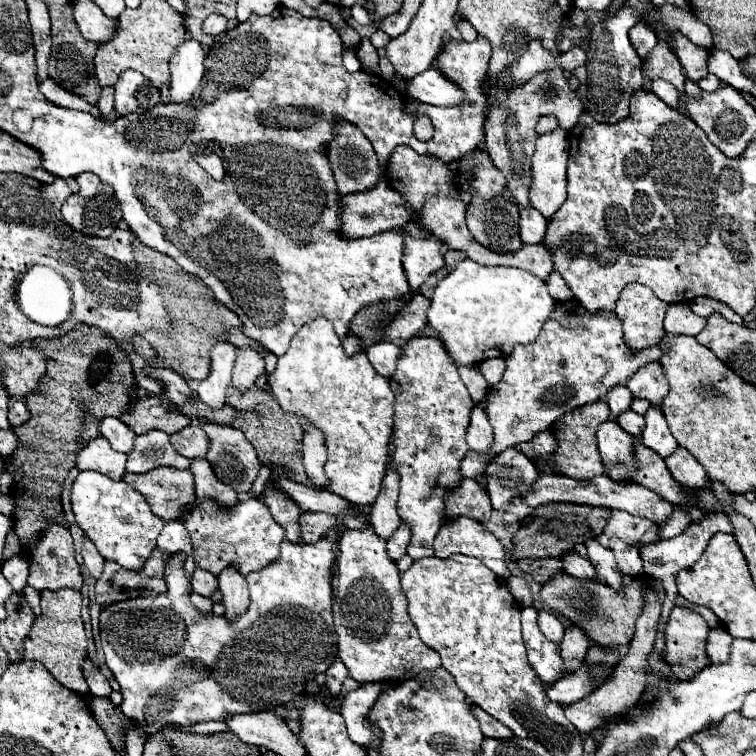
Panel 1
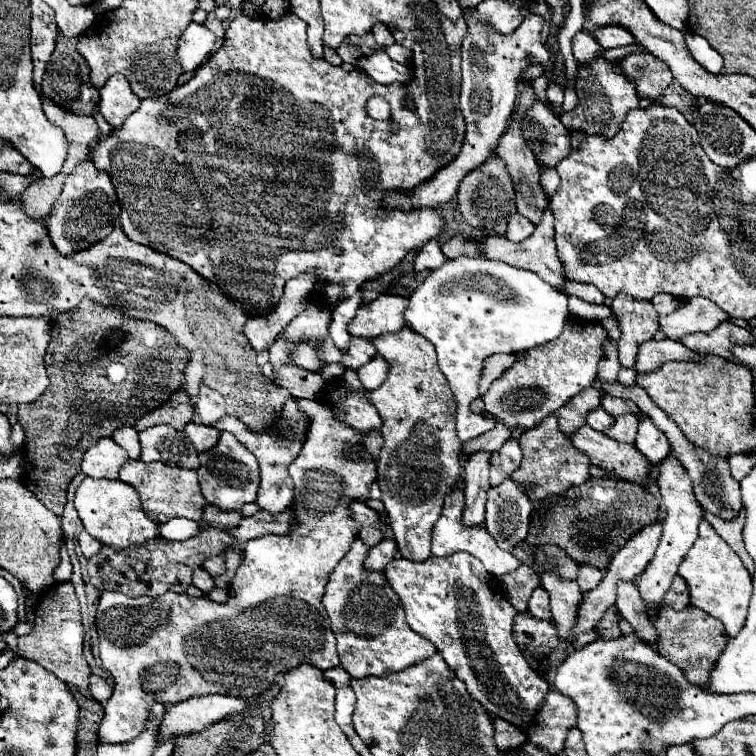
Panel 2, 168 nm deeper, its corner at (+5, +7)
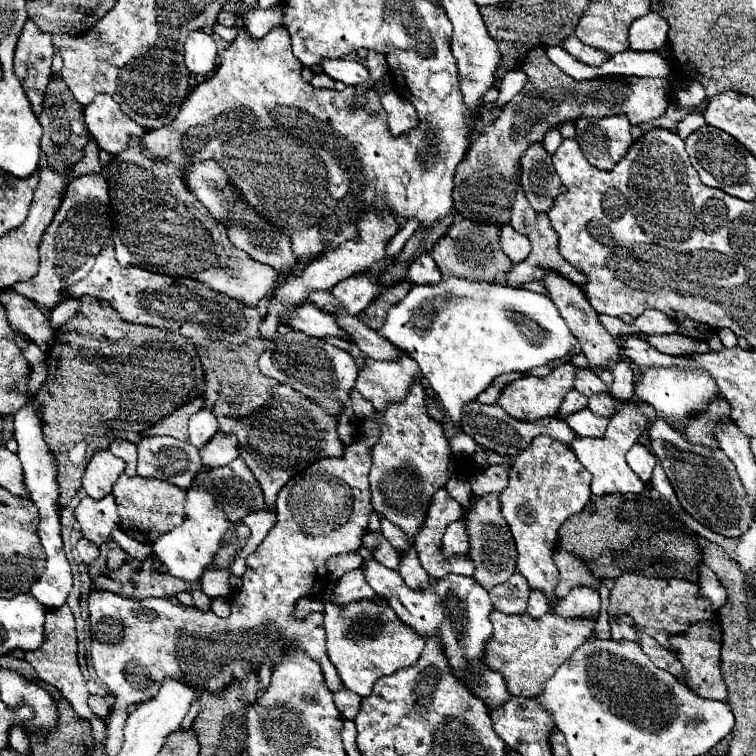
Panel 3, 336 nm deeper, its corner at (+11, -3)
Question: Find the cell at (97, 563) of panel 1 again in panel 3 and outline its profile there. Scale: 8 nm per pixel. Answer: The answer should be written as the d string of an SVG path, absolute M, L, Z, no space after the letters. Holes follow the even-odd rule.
M83 537L83 539L79 539L75 547L77 547L77 553L79 553L81 561L83 561L83 563L87 563L87 565L89 565L89 563L93 563L93 561L97 559L97 555L99 555L97 545L95 545L95 543L91 543L91 541L89 541L89 539L85 539L85 537Z

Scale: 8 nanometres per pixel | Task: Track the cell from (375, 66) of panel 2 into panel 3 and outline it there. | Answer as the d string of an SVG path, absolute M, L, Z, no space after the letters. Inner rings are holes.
M321 59L319 67L325 75L329 75L335 81L343 81L345 85L359 85L363 81L369 79L369 71L367 67L363 67L359 61L355 59Z

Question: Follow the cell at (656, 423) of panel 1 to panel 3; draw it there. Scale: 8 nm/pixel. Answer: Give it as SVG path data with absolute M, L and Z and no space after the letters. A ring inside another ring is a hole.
M635 443L627 453L627 465L643 483L649 483L655 467L655 455L649 449L645 449L641 443Z

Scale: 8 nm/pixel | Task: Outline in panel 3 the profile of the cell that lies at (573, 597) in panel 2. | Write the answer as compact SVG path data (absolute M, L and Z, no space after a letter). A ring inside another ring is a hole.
M537 435L529 447L515 457L515 465L509 471L509 483L499 495L503 519L511 529L519 553L517 571L529 581L531 589L545 591L551 597L551 605L557 603L553 589L557 585L559 571L553 561L553 553L557 549L559 527L567 517L579 513L587 505L591 497L589 483L589 471L581 467L579 459L567 445L557 443L547 435Z

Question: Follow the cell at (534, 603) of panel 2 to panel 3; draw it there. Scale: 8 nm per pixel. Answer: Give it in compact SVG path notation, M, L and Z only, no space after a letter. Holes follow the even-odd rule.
M531 591L529 601L527 601L527 613L537 619L537 617L549 613L549 611L551 611L551 607L549 607L549 597L547 597L543 591Z

